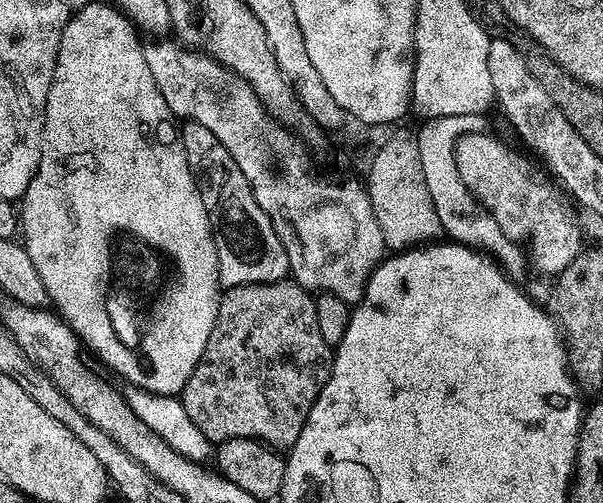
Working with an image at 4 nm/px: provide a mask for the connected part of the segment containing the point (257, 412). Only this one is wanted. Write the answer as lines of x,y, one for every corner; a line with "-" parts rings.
288,277
281,279
279,283
255,283
254,285
230,287
220,296
218,317
214,321
214,329
210,329
206,349
202,353
194,373
190,373
190,381
186,381
182,392
182,402
190,419
194,421
195,425
198,425
198,429
213,445
219,445
231,439
259,439
277,449
290,449
298,441
298,437
306,425
308,414
318,397
320,388
326,385
326,381
330,377
333,354
333,348
322,337
322,329
318,329
316,300
307,287
301,287
299,283

